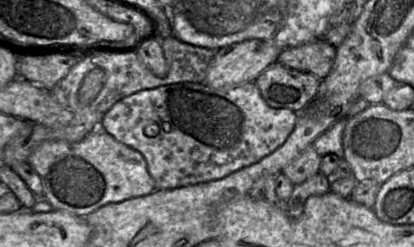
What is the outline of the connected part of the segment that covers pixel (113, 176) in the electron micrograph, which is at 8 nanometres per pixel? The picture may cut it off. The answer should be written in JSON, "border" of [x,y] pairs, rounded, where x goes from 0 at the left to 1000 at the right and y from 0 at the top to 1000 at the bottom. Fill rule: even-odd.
{"border":[[[244,498],[237,522],[220,530],[188,575],[157,567],[104,571],[77,611],[65,652],[97,709],[109,761],[106,802],[130,846],[155,850],[196,879],[210,874],[256,826],[350,794],[379,765],[343,623],[273,559],[244,518]]]}

